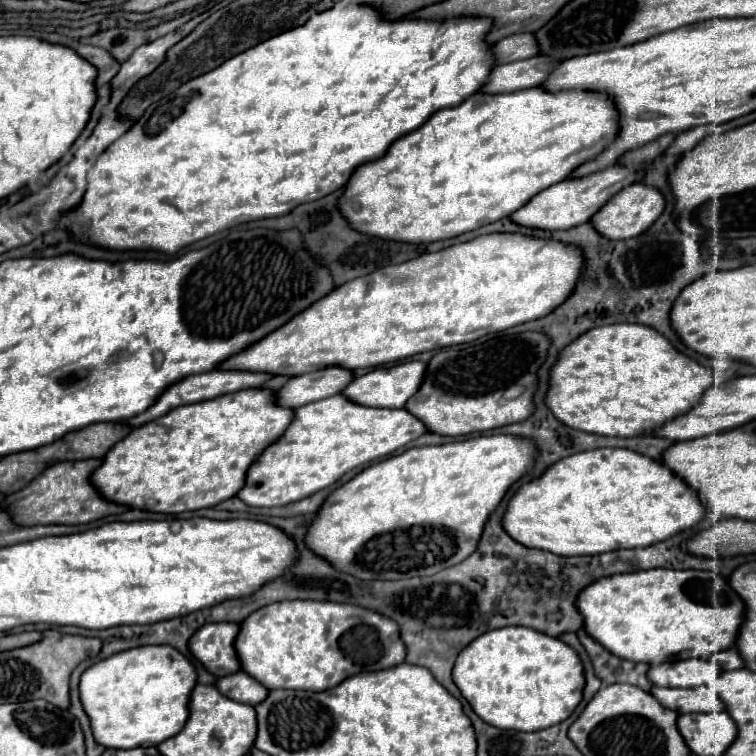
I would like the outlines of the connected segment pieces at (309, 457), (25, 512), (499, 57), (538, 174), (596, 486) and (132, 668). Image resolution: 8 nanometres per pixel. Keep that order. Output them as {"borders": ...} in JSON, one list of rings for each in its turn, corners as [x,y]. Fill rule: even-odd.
{"borders":[[[[342,393],[322,399],[322,401],[308,403],[306,407],[298,407],[294,411],[294,421],[286,429],[284,437],[278,439],[276,443],[272,443],[272,447],[268,447],[262,453],[262,457],[258,457],[258,461],[250,467],[246,485],[240,489],[238,497],[252,507],[278,507],[278,505],[286,505],[292,501],[300,501],[300,499],[336,483],[350,469],[360,467],[368,461],[392,455],[394,451],[398,451],[406,443],[422,437],[424,433],[428,433],[426,425],[418,417],[410,415],[406,409],[364,407],[364,405],[350,401]]],[[[82,459],[82,461],[60,461],[50,465],[42,475],[38,475],[32,483],[28,483],[18,493],[6,497],[6,507],[12,511],[16,523],[20,525],[82,525],[106,515],[120,515],[128,511],[128,505],[108,503],[92,483],[92,473],[98,469],[100,459]]],[[[534,33],[508,35],[506,39],[492,45],[492,51],[498,63],[512,63],[512,61],[520,61],[520,59],[538,55],[538,41]]],[[[532,87],[532,89],[520,89],[512,93],[494,93],[494,95],[474,93],[458,107],[436,111],[418,131],[412,131],[410,135],[404,135],[402,139],[394,141],[382,159],[374,163],[364,163],[362,167],[358,167],[354,175],[350,177],[346,191],[340,199],[340,211],[354,229],[368,233],[368,235],[384,237],[384,239],[426,243],[426,241],[456,237],[460,233],[474,231],[482,225],[488,225],[502,217],[512,215],[514,211],[518,211],[518,207],[526,205],[536,193],[544,191],[546,187],[554,183],[564,181],[566,175],[570,175],[570,171],[578,167],[578,163],[586,163],[586,159],[592,159],[594,155],[598,155],[598,151],[602,151],[602,147],[606,147],[606,143],[610,143],[614,135],[618,135],[618,111],[614,111],[614,103],[610,103],[606,95],[594,95],[594,91],[558,91],[558,95],[550,95],[550,91],[542,91],[542,87]]],[[[598,449],[584,451],[582,455],[570,455],[554,463],[542,477],[524,483],[508,503],[504,515],[504,527],[512,539],[544,549],[556,555],[598,555],[616,549],[648,547],[670,539],[672,535],[696,527],[706,519],[708,507],[702,497],[684,479],[664,467],[662,461],[654,461],[646,455],[638,455],[630,449]]],[[[146,645],[90,665],[80,675],[78,691],[96,743],[108,749],[134,749],[154,747],[182,729],[194,685],[196,669],[180,651],[170,645]]]]}

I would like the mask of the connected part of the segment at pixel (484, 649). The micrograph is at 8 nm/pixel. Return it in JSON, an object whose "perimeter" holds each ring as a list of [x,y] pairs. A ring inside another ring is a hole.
{"perimeter":[[[502,627],[476,637],[460,651],[452,679],[482,721],[516,731],[540,731],[568,719],[584,689],[576,651],[560,639],[526,627]]]}

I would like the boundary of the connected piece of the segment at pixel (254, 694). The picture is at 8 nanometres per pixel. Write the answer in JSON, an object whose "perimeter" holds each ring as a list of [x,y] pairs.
{"perimeter":[[[244,671],[216,679],[214,687],[218,687],[218,691],[222,691],[222,695],[236,699],[238,703],[248,703],[248,705],[256,705],[262,699],[266,699],[266,695],[268,695],[268,689],[262,687],[256,679],[252,679]]]}

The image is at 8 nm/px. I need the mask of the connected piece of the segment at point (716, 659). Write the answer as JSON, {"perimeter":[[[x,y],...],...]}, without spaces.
{"perimeter":[[[730,647],[728,651],[720,651],[720,653],[714,653],[712,657],[708,657],[708,661],[716,663],[718,667],[722,667],[722,671],[730,671],[730,669],[740,669],[744,667],[744,661],[740,659],[738,651],[734,647]]]}

